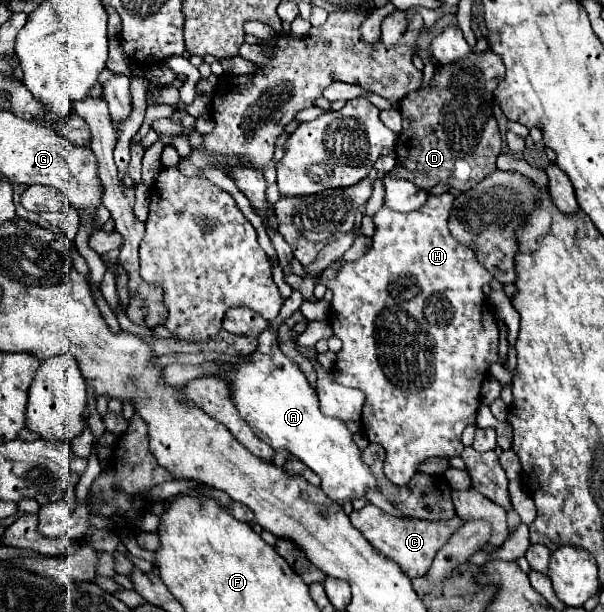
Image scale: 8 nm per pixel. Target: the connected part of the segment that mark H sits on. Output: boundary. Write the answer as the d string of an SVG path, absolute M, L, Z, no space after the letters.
M440 193L440 195L430 195L426 203L418 211L390 211L386 205L380 207L380 211L372 217L376 223L376 233L372 237L372 247L368 253L364 253L360 259L352 263L342 263L338 275L334 281L326 281L326 287L332 289L332 311L330 311L330 325L334 329L334 335L342 339L344 347L338 353L338 359L332 367L332 375L340 385L346 387L356 387L366 395L364 403L364 431L370 439L370 443L378 443L386 449L386 461L384 461L384 473L386 477L396 483L396 485L406 485L410 477L416 473L418 465L424 463L430 457L458 457L464 449L462 445L462 431L466 425L476 421L476 411L480 405L480 385L488 377L488 363L500 361L498 357L498 325L490 313L490 305L482 293L482 285L492 281L492 275L476 261L476 255L460 245L448 229L448 221L454 209L454 195L452 193Z

